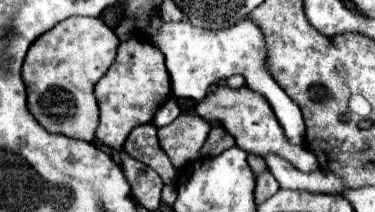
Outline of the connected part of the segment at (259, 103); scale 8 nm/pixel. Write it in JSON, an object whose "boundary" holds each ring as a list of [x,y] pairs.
{"boundary":[[[218,85],[196,105],[196,113],[202,115],[206,121],[220,121],[222,127],[236,139],[236,145],[240,149],[244,149],[246,153],[254,153],[260,157],[264,157],[268,153],[276,153],[276,155],[288,159],[298,171],[304,171],[304,173],[312,173],[318,169],[316,155],[312,155],[310,149],[306,149],[304,145],[288,143],[288,139],[284,137],[284,133],[280,129],[280,123],[276,121],[276,115],[272,111],[270,103],[260,93],[254,93],[248,85],[244,85],[240,89],[230,89],[226,85]]]}

